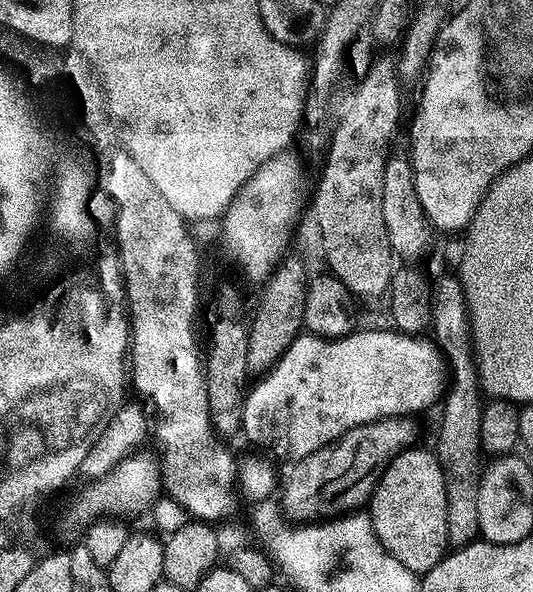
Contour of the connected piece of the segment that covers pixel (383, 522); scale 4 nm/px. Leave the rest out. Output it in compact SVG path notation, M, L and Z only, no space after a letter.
M420 445L398 452L376 482L370 500L370 514L378 541L391 555L398 557L406 569L417 573L434 569L450 547L446 481L435 454L431 450L423 451Z

